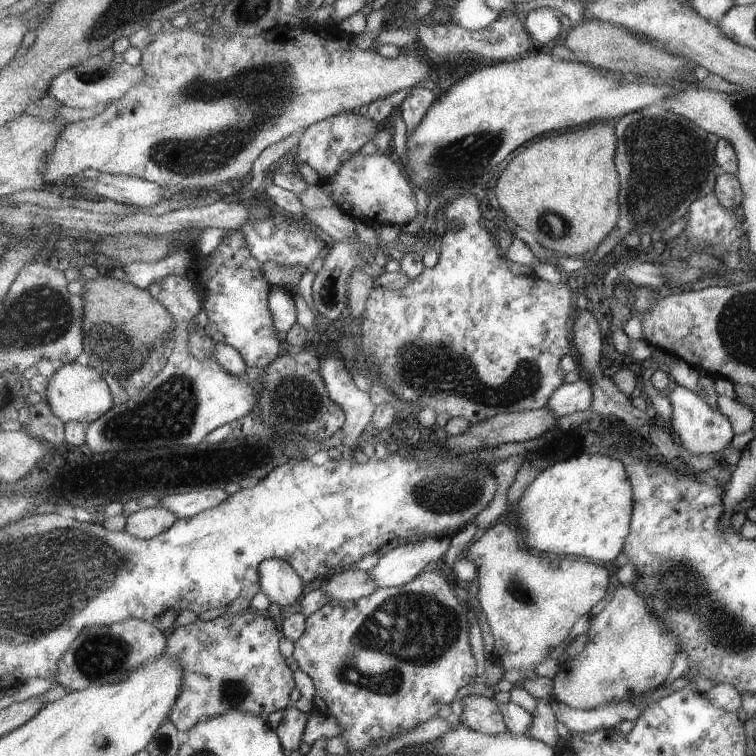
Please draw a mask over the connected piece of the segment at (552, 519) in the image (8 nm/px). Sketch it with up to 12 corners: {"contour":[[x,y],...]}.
{"contour":[[580,451],[536,476],[531,550],[611,566],[635,512],[626,464]]}

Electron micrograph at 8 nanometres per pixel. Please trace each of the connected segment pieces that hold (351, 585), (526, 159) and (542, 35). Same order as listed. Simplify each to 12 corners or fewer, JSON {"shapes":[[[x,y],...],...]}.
{"shapes":[[[344,569],[321,588],[337,603],[377,592],[371,572]],[[599,121],[529,145],[499,218],[561,256],[617,228],[617,138]],[[549,7],[531,10],[524,26],[539,48],[565,28]]]}

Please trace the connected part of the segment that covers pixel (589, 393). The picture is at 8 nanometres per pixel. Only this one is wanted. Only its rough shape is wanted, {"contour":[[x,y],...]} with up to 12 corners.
{"contour":[[589,379],[565,383],[545,408],[561,418],[587,412],[594,390]]}

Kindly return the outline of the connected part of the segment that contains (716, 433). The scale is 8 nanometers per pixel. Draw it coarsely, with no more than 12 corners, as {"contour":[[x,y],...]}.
{"contour":[[678,386],[671,431],[694,456],[725,451],[735,432],[727,416]]}

